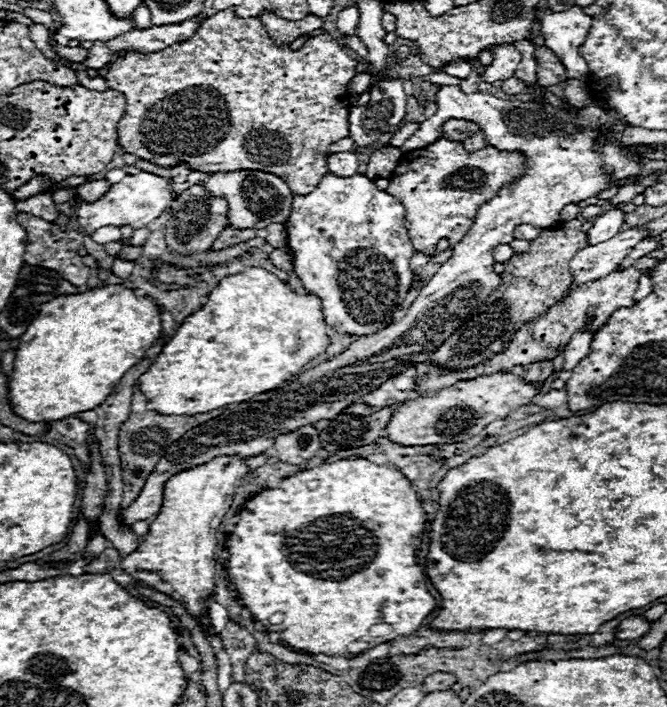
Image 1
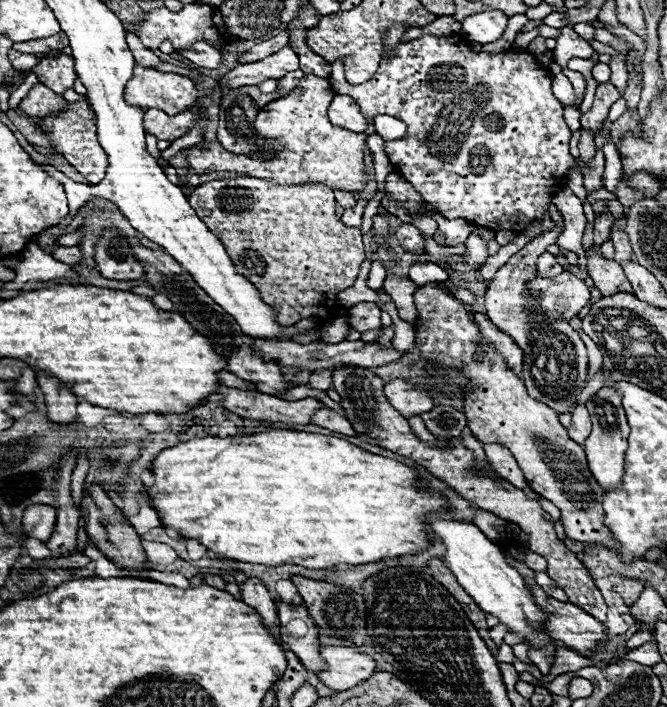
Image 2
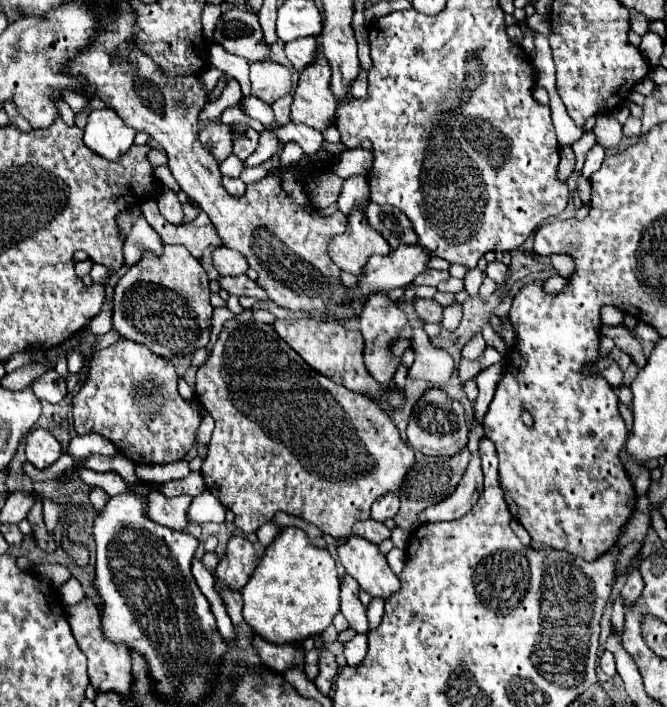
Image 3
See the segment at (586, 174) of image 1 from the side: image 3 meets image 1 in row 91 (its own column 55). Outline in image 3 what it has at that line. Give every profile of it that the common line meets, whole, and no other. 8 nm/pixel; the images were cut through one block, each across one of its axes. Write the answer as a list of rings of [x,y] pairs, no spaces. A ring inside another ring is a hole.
[[[36,428],[26,436],[24,452],[26,452],[28,462],[32,462],[38,470],[46,470],[52,462],[56,462],[60,458],[62,446],[48,430]]]

